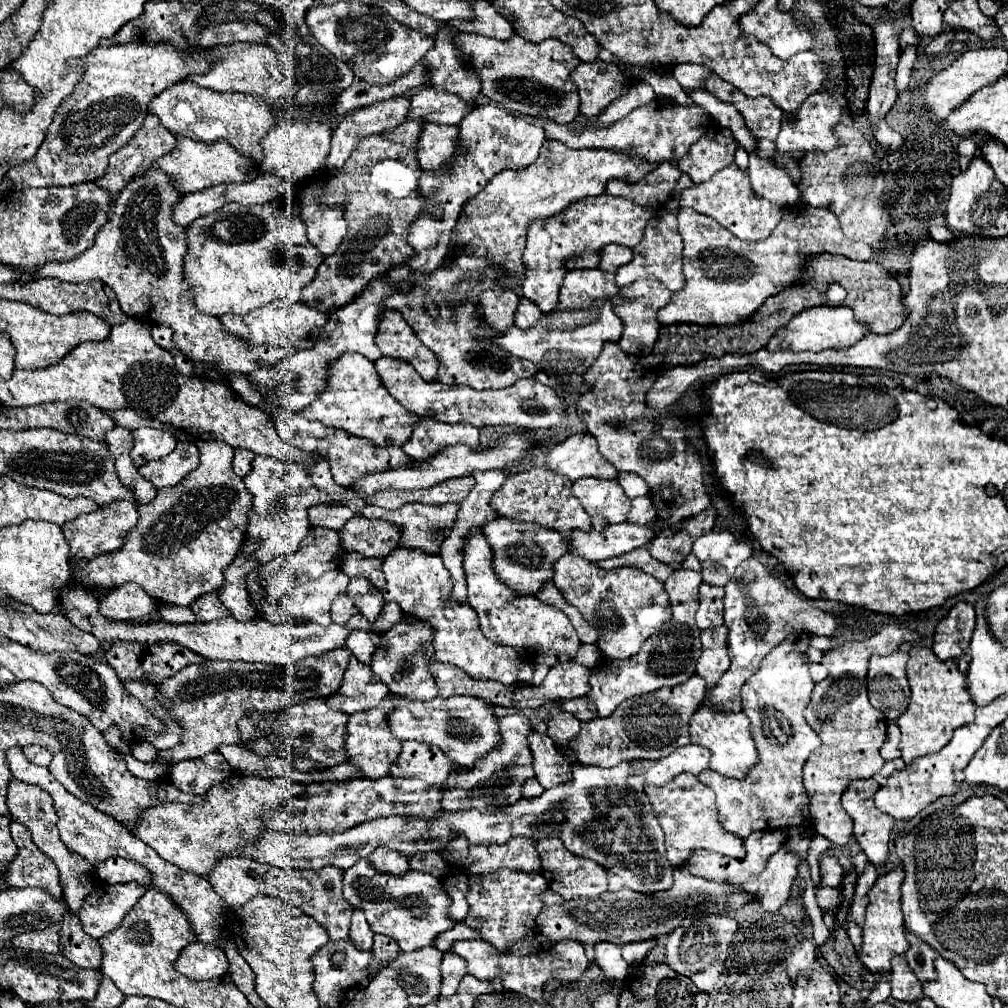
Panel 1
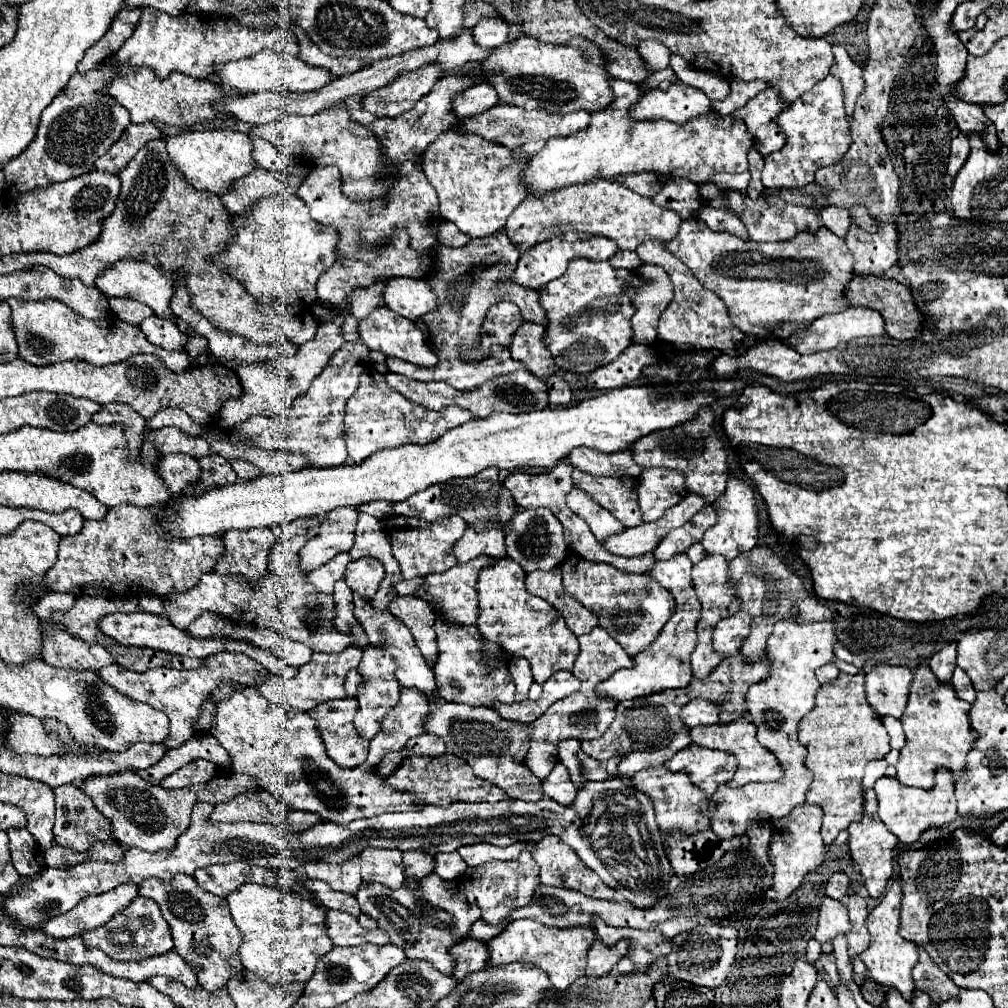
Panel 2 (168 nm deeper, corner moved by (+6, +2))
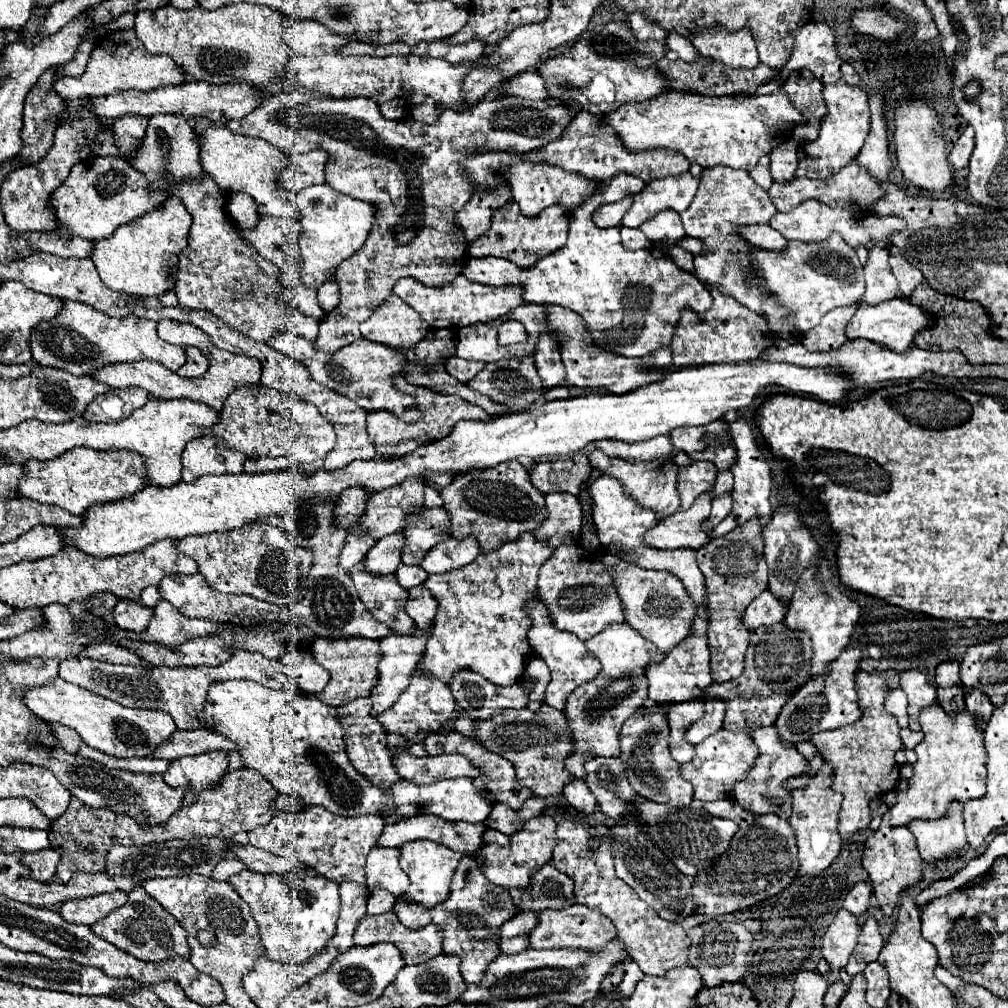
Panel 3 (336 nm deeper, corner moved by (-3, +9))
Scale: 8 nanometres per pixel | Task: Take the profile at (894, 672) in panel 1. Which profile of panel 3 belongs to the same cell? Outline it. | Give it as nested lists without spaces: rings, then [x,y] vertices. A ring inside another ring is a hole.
[[[902,671],[900,673],[900,685],[904,693],[908,695],[908,713],[910,713],[910,729],[920,731],[918,715],[924,707],[930,707],[936,703],[936,691],[934,687],[926,681],[926,675],[922,671]]]

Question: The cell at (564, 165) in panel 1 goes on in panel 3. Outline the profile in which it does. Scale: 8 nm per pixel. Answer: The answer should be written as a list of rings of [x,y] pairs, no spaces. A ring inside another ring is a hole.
[[[778,89],[770,95],[726,95],[708,97],[694,91],[666,91],[656,99],[627,104],[604,117],[622,139],[628,151],[646,151],[652,147],[676,149],[690,163],[702,167],[726,165],[752,171],[760,157],[792,137],[794,127],[806,125],[804,115],[792,105],[788,95]]]

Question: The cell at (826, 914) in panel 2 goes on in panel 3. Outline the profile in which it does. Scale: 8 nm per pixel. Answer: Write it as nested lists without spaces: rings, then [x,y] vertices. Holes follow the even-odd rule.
[[[840,909],[832,925],[828,927],[824,935],[824,945],[822,945],[822,957],[830,965],[830,977],[828,977],[830,983],[836,983],[840,979],[838,973],[840,969],[846,967],[848,957],[858,943],[858,933],[860,933],[858,921],[852,919],[848,911]]]

